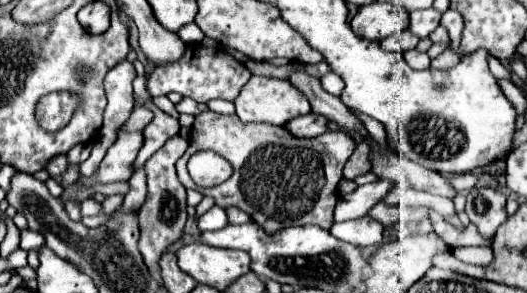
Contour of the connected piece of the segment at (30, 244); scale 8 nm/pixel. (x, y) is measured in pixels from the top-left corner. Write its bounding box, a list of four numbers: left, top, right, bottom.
[21,230,45,250]

